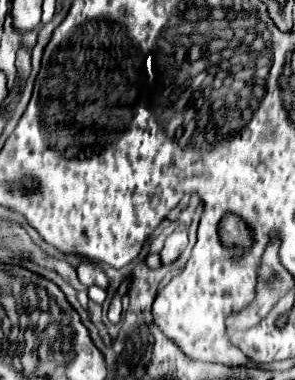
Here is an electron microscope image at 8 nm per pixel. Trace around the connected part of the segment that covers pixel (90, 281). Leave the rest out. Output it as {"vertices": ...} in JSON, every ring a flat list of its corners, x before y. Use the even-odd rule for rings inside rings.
{"vertices":[[81,259,81,261,77,263,77,277,79,277,79,281,81,281,85,287,97,285,97,287,107,289,107,285,109,285,107,273,105,273,97,263,91,263,91,261,87,261,87,259]]}

